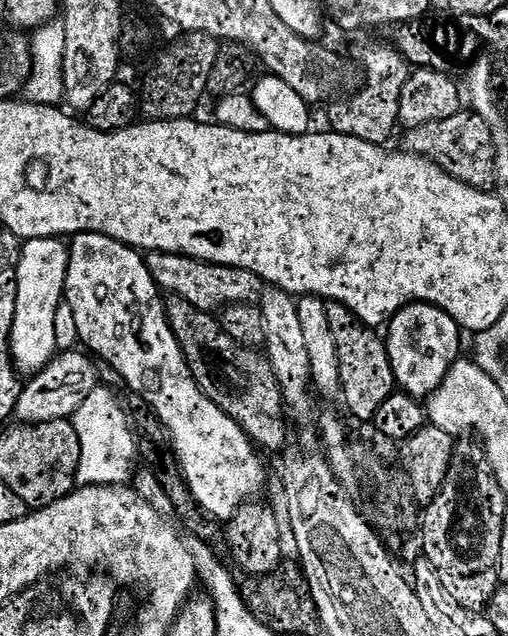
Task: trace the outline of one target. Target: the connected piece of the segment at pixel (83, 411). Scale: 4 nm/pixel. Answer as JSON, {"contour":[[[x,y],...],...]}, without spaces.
{"contour":[[[103,384],[96,385],[95,390],[89,392],[89,396],[85,396],[85,400],[75,410],[73,425],[79,441],[76,483],[85,486],[121,486],[132,481],[131,461],[135,458],[136,431],[129,421],[128,411],[124,407],[123,410],[114,392],[106,390]]]}

